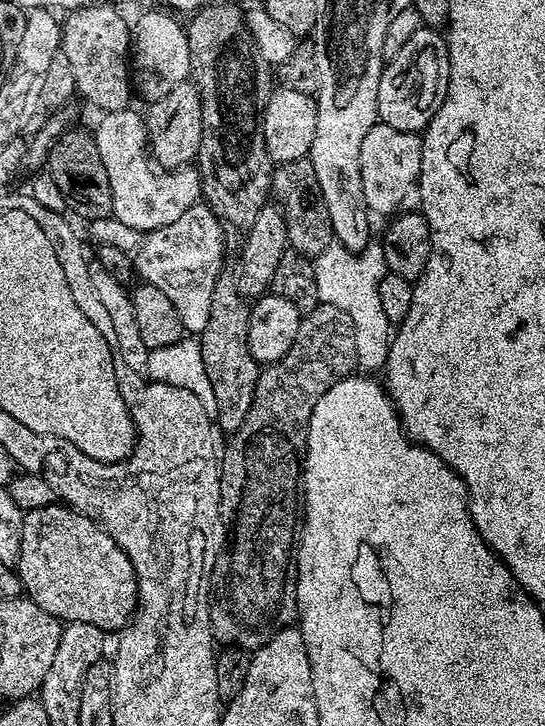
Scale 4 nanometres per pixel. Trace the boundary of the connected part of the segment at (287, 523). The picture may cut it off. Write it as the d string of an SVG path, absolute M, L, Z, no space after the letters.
M317 304L312 312L303 313L300 325L298 326L298 338L294 338L294 346L286 350L286 354L278 362L267 365L261 371L254 398L250 402L250 410L242 422L238 431L231 433L228 449L223 449L220 460L220 519L228 524L228 557L219 561L214 572L216 580L216 601L213 599L210 604L212 614L212 634L221 645L231 646L236 650L255 650L260 648L274 634L278 634L282 629L295 625L298 617L296 614L296 546L298 543L298 525L302 520L302 457L306 450L306 438L308 437L308 427L310 426L310 414L314 414L314 406L318 406L318 398L330 390L339 380L353 375L356 368L356 351L354 350L354 322L346 310L338 310L338 306L329 304Z

